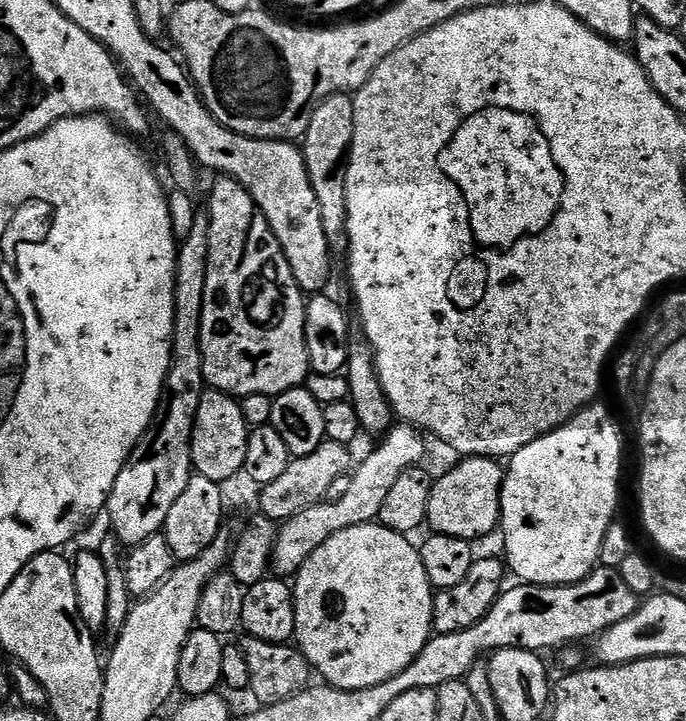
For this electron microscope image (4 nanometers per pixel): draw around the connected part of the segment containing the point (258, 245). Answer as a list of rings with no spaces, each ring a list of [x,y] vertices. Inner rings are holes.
[[[217,175],[212,184],[212,193],[208,196],[206,211],[210,214],[210,230],[208,241],[210,242],[210,258],[206,266],[206,298],[202,306],[202,334],[200,345],[202,346],[202,366],[204,367],[204,379],[209,389],[217,392],[226,392],[229,396],[243,398],[250,394],[262,394],[263,396],[278,397],[292,388],[301,387],[310,375],[308,366],[308,351],[306,350],[306,338],[304,337],[304,314],[306,311],[306,296],[300,291],[298,282],[290,270],[290,262],[286,262],[286,254],[278,242],[278,238],[270,230],[266,218],[261,214],[260,208],[254,202],[254,198],[233,176]]]

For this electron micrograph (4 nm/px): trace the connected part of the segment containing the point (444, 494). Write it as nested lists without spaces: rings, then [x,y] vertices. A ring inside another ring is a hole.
[[[469,456],[459,462],[445,476],[435,477],[426,524],[437,536],[479,542],[483,536],[495,533],[500,523],[500,491],[505,469],[499,459],[486,456]]]

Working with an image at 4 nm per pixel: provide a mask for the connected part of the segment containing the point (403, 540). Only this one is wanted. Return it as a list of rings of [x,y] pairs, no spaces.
[[[379,522],[363,524],[362,526],[350,526],[350,530],[338,530],[334,538],[326,538],[310,558],[300,567],[300,571],[294,577],[294,595],[296,598],[296,634],[295,643],[298,645],[300,652],[308,659],[309,665],[316,668],[325,676],[327,683],[334,688],[345,688],[346,690],[362,690],[366,686],[378,686],[378,682],[386,682],[394,678],[414,658],[418,658],[420,651],[426,646],[426,642],[433,635],[432,630],[432,598],[434,589],[432,583],[426,578],[426,566],[422,566],[420,549],[414,543],[411,544],[409,537],[402,532],[395,532],[384,527]]]

